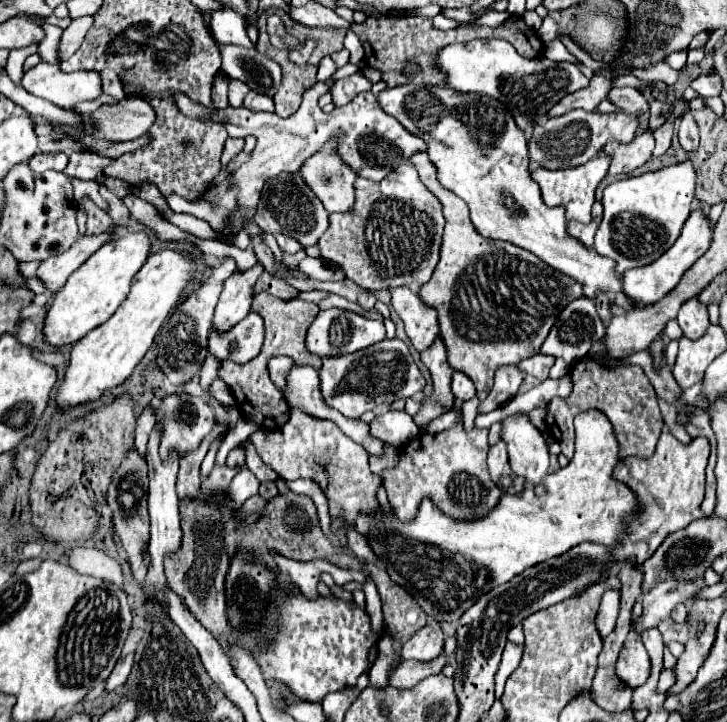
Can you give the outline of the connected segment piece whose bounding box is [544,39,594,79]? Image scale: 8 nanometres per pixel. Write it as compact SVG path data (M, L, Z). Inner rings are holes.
M554 39L546 44L544 56L556 62L573 62L588 79L591 79L594 74L591 69L586 68L581 61L572 55L559 39Z

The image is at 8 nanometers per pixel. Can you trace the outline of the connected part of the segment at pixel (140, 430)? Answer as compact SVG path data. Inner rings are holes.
M146 405L142 409L142 413L136 419L136 447L138 451L144 455L146 453L146 443L148 443L148 435L152 431L152 427L156 425L156 415L154 415L154 407Z

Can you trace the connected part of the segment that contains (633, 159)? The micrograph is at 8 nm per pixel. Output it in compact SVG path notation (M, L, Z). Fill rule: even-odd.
M646 131L646 133L638 135L628 145L606 143L606 147L602 151L612 159L612 163L608 167L608 173L610 175L620 175L620 173L630 173L630 171L642 167L652 157L652 149L654 149L652 131Z

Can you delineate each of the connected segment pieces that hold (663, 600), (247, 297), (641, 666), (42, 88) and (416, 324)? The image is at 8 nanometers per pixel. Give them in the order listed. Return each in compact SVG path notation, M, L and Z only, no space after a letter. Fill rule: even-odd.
M704 577L694 579L694 583L678 583L674 579L670 579L670 583L658 583L644 595L644 613L636 621L636 633L642 633L650 627L658 627L658 623L668 617L668 613L678 603L686 603L688 599L696 597L704 587Z
M258 263L252 269L242 271L242 275L234 273L226 279L218 305L216 305L216 311L214 311L214 321L212 321L212 327L220 335L226 333L230 327L234 327L240 319L244 319L248 315L250 303L254 297L252 287L262 271L264 271L264 267Z
M630 633L616 661L616 675L624 687L638 689L650 675L650 659L638 635Z
M40 61L32 69L24 71L20 87L62 109L70 109L80 101L92 101L94 97L102 95L100 77L96 71L64 73L60 65L46 61Z
M410 287L392 289L392 307L404 323L404 331L416 351L424 351L438 337L438 319L436 311L424 307L420 297Z

